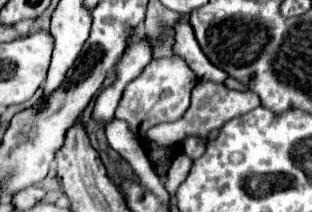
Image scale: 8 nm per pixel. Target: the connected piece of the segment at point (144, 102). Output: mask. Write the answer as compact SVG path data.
M167 57L167 59L153 59L145 69L143 73L133 79L125 93L123 93L123 99L115 111L115 117L125 121L131 129L131 133L139 139L141 147L145 147L147 155L149 155L149 161L153 165L159 165L163 161L171 161L179 147L177 145L171 145L171 147L159 147L157 143L153 143L149 137L147 137L147 131L159 123L171 123L171 121L177 121L183 117L183 113L187 111L189 107L189 97L191 97L191 89L195 87L197 83L197 77L195 73L189 69L189 65L181 59L181 57Z

